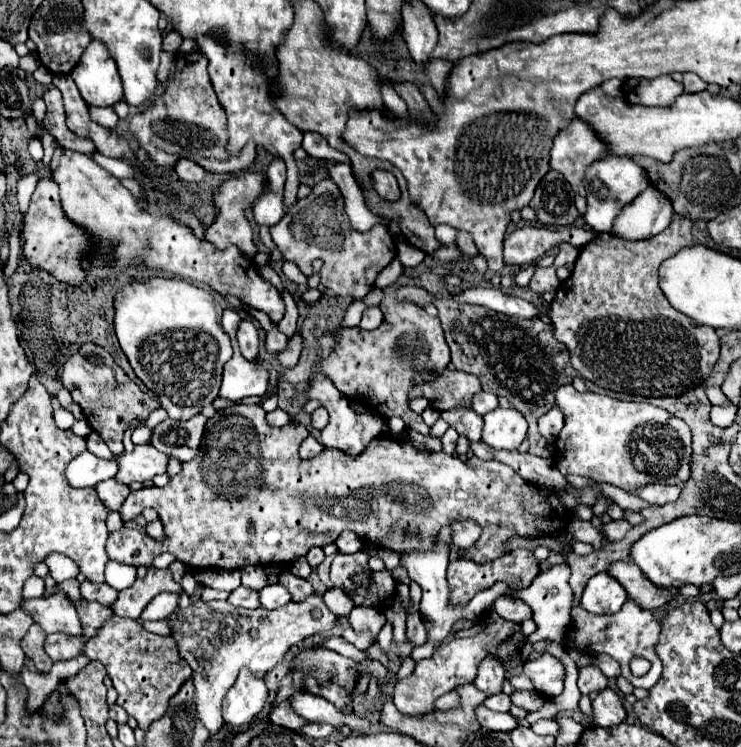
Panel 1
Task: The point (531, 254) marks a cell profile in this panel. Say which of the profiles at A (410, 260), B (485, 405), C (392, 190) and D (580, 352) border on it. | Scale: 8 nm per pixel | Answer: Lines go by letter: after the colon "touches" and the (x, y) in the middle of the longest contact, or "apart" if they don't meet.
A: apart
B: apart
C: apart
D: touches (589, 242)

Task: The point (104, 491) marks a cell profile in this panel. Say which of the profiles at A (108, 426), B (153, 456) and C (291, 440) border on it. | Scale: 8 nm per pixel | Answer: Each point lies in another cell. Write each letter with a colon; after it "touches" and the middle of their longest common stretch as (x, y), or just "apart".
A: apart
B: touches (121, 482)
C: touches (124, 501)

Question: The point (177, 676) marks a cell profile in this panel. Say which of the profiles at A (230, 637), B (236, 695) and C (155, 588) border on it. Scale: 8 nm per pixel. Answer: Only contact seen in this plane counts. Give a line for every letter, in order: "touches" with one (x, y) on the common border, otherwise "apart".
A: touches (181, 655)
B: apart
C: touches (125, 617)

